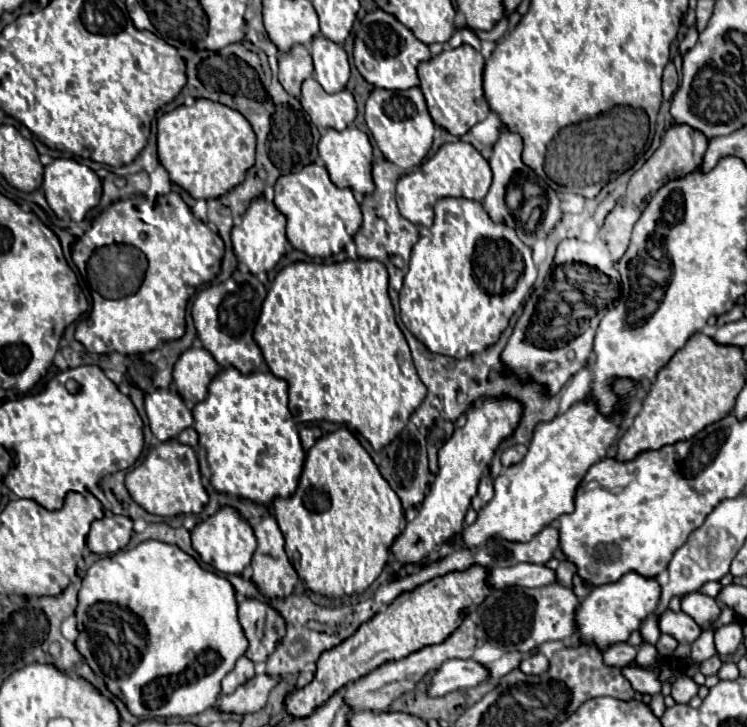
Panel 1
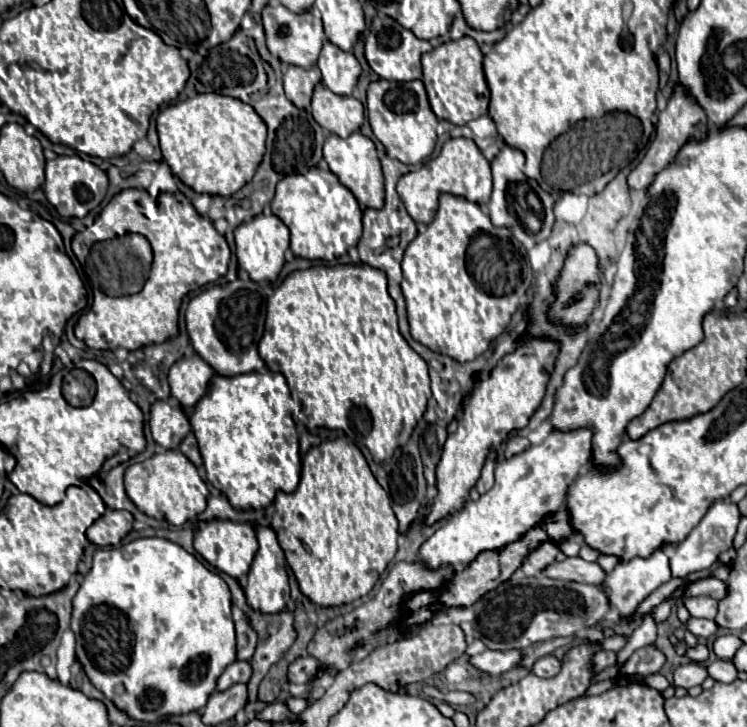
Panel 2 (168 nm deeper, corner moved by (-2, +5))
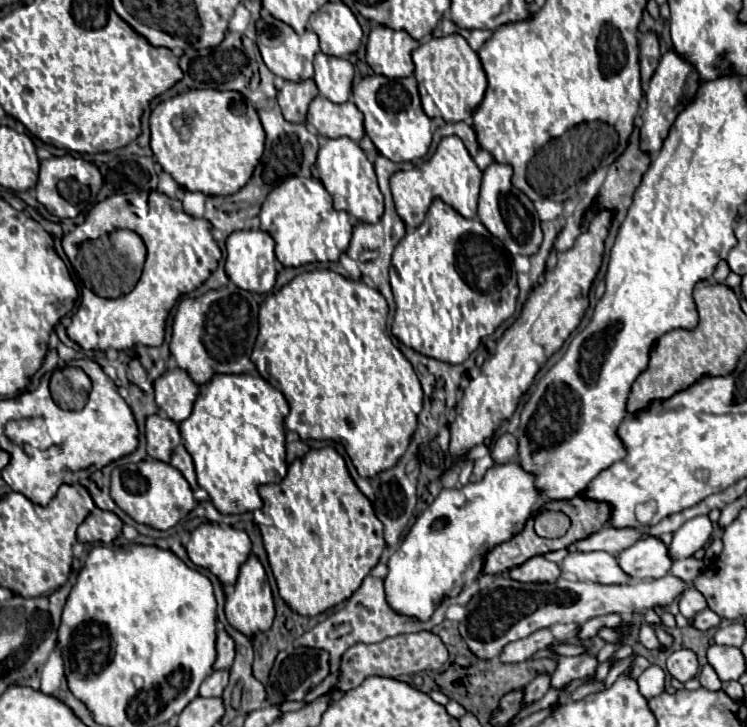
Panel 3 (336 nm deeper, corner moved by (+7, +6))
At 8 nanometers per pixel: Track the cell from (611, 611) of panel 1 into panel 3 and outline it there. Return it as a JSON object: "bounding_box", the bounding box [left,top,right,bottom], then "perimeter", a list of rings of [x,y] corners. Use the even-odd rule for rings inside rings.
{"bounding_box":[617,536,671,578],"perimeter":[[[657,536],[637,540],[633,546],[623,550],[617,560],[631,578],[661,578],[671,568],[669,548]]]}

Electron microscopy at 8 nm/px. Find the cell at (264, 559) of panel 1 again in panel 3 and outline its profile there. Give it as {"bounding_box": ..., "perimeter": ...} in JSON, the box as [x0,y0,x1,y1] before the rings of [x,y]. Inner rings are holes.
{"bounding_box":[225,554,275,636],"perimeter":[[[251,554],[247,558],[245,566],[241,566],[235,590],[233,590],[233,594],[227,596],[227,602],[225,602],[225,616],[227,616],[229,624],[235,630],[239,630],[241,634],[245,634],[245,636],[255,636],[259,632],[267,632],[271,628],[271,624],[273,624],[275,606],[273,606],[271,586],[267,582],[265,568],[261,566],[261,562],[257,560],[255,554]]]}

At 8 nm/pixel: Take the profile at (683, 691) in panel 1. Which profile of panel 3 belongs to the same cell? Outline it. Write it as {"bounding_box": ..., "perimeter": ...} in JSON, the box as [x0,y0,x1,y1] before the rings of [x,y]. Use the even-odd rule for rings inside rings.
{"bounding_box":[667,648,699,682],"perimeter":[[[687,648],[671,652],[671,656],[667,658],[667,670],[679,682],[687,682],[687,680],[695,678],[699,672],[697,654],[693,650],[687,650]]]}

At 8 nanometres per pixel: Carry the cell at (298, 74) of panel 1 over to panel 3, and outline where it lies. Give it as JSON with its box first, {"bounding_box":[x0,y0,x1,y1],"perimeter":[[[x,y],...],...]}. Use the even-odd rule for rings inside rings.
{"bounding_box":[277,80,319,124],"perimeter":[[[313,80],[305,82],[285,82],[283,88],[277,92],[277,102],[281,106],[283,118],[287,122],[305,124],[309,102],[319,96],[319,90]]]}

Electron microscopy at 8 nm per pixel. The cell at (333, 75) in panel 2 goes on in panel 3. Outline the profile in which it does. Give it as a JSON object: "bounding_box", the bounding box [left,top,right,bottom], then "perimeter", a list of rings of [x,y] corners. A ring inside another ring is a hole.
{"bounding_box":[315,52,353,104],"perimeter":[[[319,52],[315,56],[315,84],[319,94],[335,104],[343,104],[351,96],[353,66],[345,58],[335,58]]]}

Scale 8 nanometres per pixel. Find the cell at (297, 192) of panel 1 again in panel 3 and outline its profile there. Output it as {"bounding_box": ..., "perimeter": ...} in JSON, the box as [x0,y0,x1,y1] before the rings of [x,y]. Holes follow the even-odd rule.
{"bounding_box":[261,178,353,268],"perimeter":[[[289,178],[269,192],[261,214],[261,230],[275,240],[275,256],[285,268],[311,262],[333,262],[347,250],[353,226],[347,212],[335,212],[329,192],[315,178]]]}

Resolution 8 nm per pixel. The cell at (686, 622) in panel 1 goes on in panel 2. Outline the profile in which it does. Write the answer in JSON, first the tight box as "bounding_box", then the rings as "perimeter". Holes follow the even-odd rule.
{"bounding_box":[684,617,718,637],"perimeter":[[[690,617],[686,623],[684,623],[684,627],[692,633],[692,635],[696,635],[696,637],[710,637],[710,635],[714,635],[716,633],[716,629],[718,629],[718,625],[714,623],[714,621],[710,621],[710,619],[696,619],[696,617]]]}

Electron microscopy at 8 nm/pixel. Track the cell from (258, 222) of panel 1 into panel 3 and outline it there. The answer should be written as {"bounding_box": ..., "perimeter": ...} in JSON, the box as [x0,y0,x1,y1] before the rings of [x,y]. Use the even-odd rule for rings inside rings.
{"bounding_box":[225,230,277,294],"perimeter":[[[241,230],[233,232],[227,238],[227,260],[225,260],[225,274],[229,280],[249,292],[257,294],[267,294],[275,286],[275,276],[277,276],[277,260],[275,260],[275,242],[267,232],[261,230]]]}

